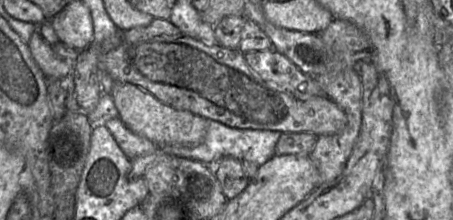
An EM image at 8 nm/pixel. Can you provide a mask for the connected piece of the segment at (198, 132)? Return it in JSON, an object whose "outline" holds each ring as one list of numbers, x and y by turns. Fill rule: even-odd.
{"outline":[[114,81,110,94,118,110,118,118,125,126,156,145,198,145,205,139,207,119,168,106,134,84]]}

